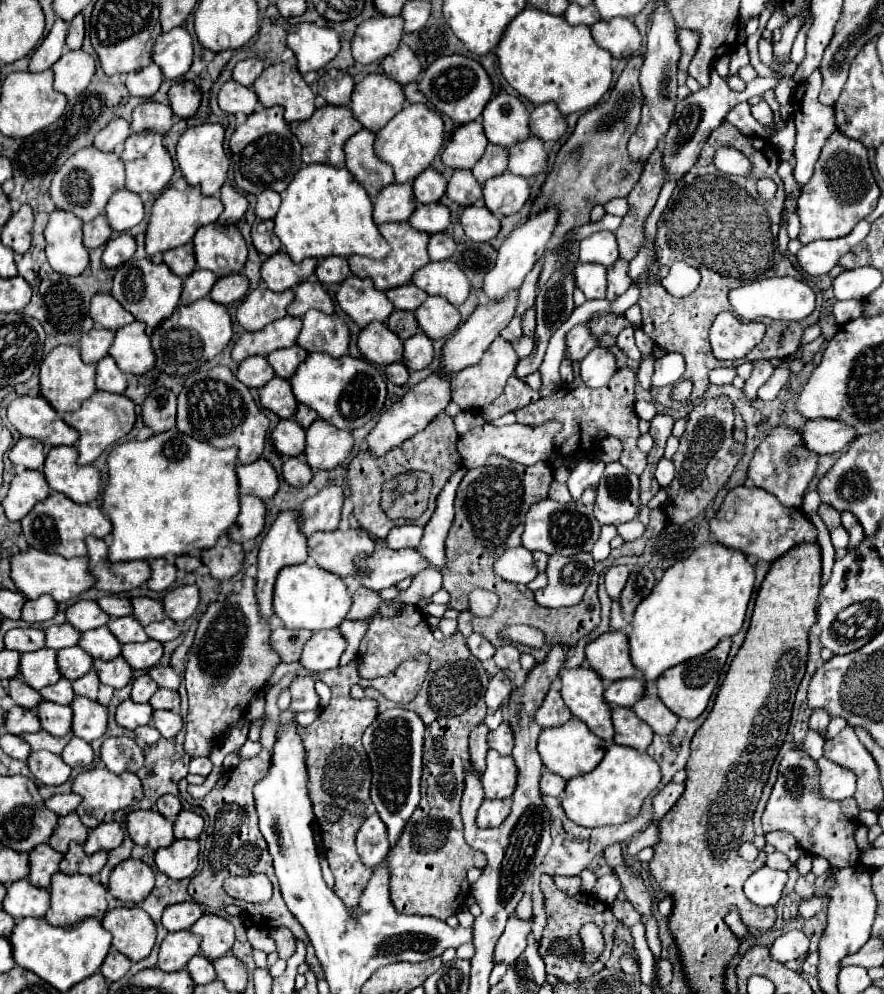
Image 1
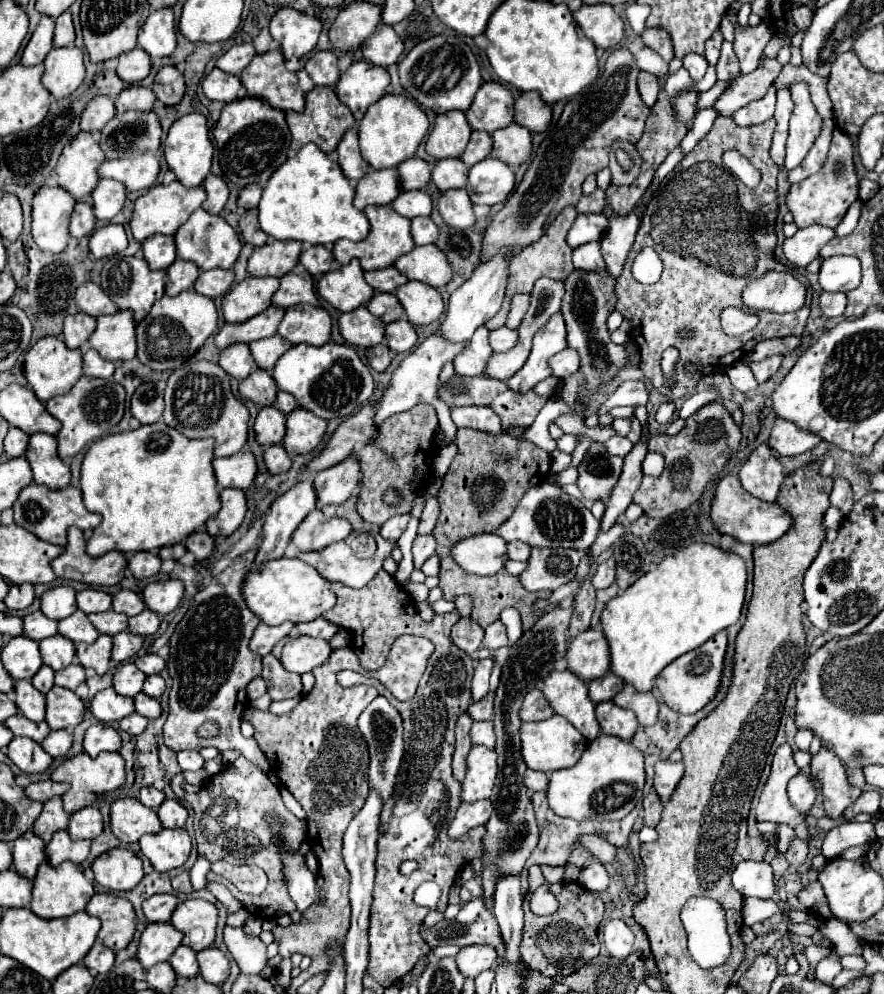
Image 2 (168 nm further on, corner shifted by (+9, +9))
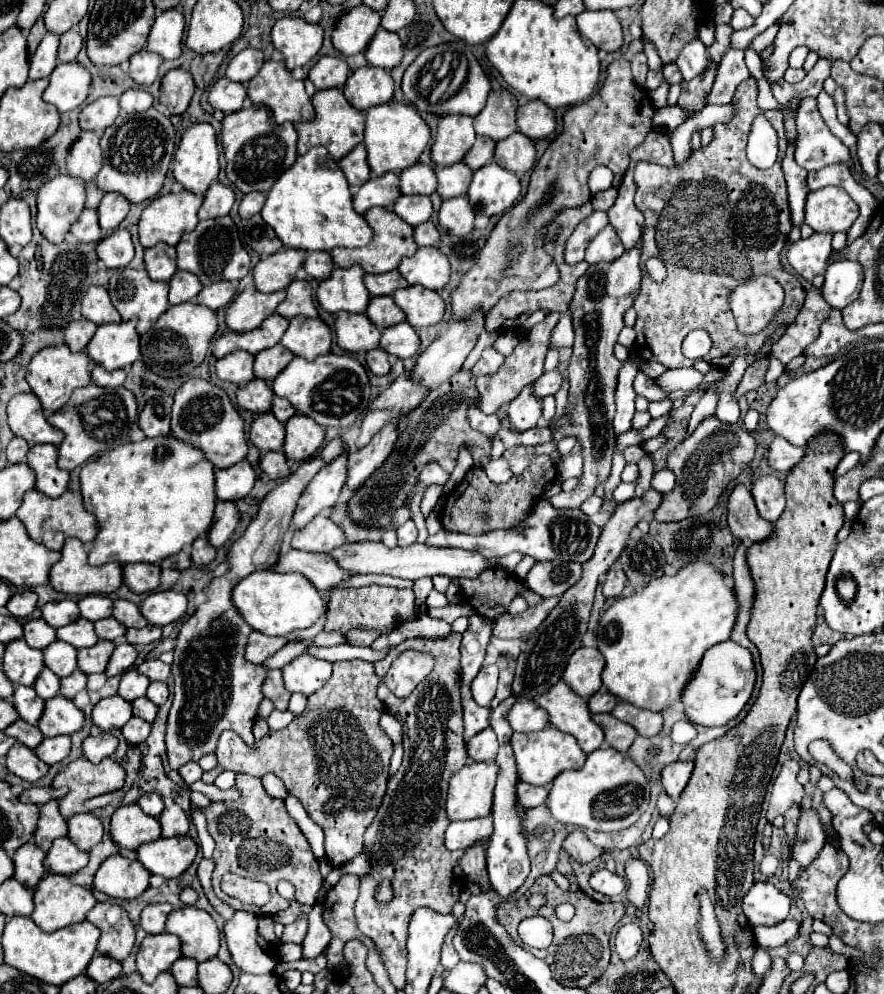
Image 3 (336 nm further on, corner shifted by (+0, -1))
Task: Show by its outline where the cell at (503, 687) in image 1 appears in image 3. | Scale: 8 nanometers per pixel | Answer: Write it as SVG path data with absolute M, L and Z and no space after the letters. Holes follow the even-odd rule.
M488 665L488 667L480 669L480 673L472 681L472 697L478 705L482 705L482 707L490 705L490 701L496 693L496 681L498 681L496 665Z

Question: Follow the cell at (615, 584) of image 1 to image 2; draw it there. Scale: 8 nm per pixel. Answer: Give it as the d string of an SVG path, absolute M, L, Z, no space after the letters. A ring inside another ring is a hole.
M615 559L603 561L597 567L597 571L595 571L595 575L593 575L591 581L593 581L595 589L607 589L615 581Z

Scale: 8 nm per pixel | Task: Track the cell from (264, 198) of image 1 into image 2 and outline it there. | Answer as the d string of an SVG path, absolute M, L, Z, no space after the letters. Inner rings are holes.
M251 183L251 185L247 185L247 187L241 191L241 195L239 195L239 199L237 199L237 205L239 205L241 209L255 209L255 207L259 205L261 193L263 193L263 187L257 185L257 183Z

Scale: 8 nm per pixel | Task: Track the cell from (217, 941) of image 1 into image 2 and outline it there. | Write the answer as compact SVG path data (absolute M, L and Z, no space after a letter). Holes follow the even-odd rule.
M187 899L179 903L171 915L171 923L185 933L183 945L195 951L203 951L213 945L217 921L219 921L217 907L203 899Z

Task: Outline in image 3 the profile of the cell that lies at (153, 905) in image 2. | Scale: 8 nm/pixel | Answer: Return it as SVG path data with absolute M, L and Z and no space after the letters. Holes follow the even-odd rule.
M156 903L156 905L148 905L142 915L140 915L140 925L146 933L162 933L164 931L164 923L166 923L166 917L170 915L174 907L168 905L168 903Z

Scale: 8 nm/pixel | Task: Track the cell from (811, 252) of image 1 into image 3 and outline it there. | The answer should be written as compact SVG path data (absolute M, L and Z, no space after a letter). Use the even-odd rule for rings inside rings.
M814 233L812 237L800 239L798 243L790 245L788 261L796 269L796 273L804 277L808 283L812 283L812 279L818 273L826 271L828 265L826 261L828 255L832 253L830 241L832 241L830 233Z

